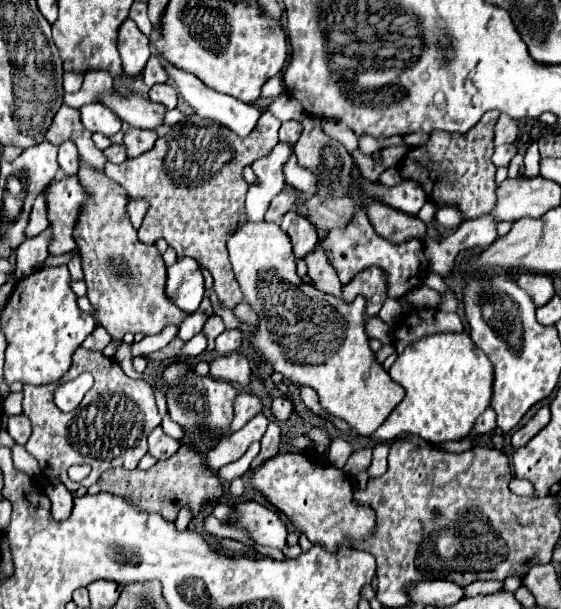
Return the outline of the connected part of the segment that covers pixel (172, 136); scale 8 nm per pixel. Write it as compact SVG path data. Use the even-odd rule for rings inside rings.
M264 112L260 126L250 136L240 138L224 126L192 114L172 126L166 136L158 138L152 150L122 164L106 162L104 168L104 174L118 182L132 200L144 198L150 204L138 230L138 240L154 244L158 238L164 238L176 250L178 258L194 258L212 274L218 300L226 308L234 308L244 298L232 276L226 250L226 240L246 220L244 200L248 182L242 176L242 168L256 162L258 156L272 152L278 144L278 128L280 120Z

